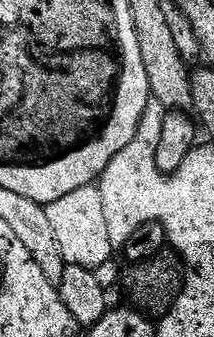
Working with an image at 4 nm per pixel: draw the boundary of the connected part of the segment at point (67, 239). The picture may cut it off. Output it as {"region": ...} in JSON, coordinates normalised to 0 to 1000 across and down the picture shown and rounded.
{"region":[[[453,549],[355,558],[355,570],[280,582],[280,593],[210,602],[210,617],[224,629],[224,656],[243,665],[243,688],[262,700],[262,724],[280,724],[280,760],[313,789],[369,789],[453,804],[458,789],[486,786],[528,754],[542,754],[542,718],[505,700],[486,593],[467,593]]]}

